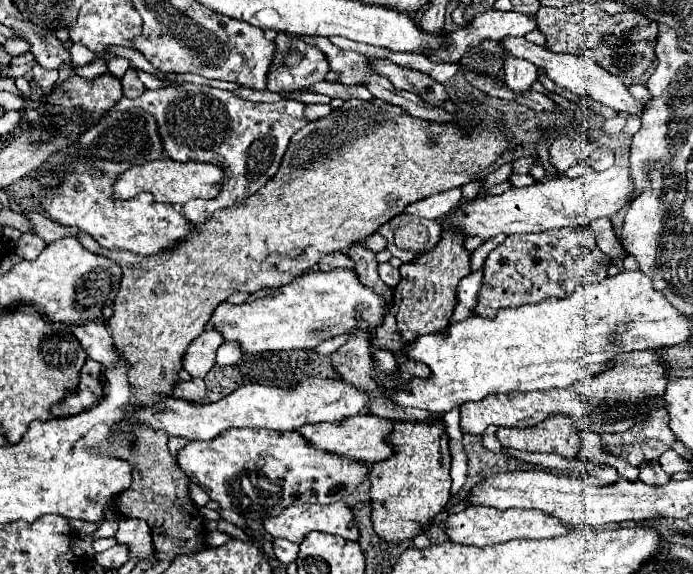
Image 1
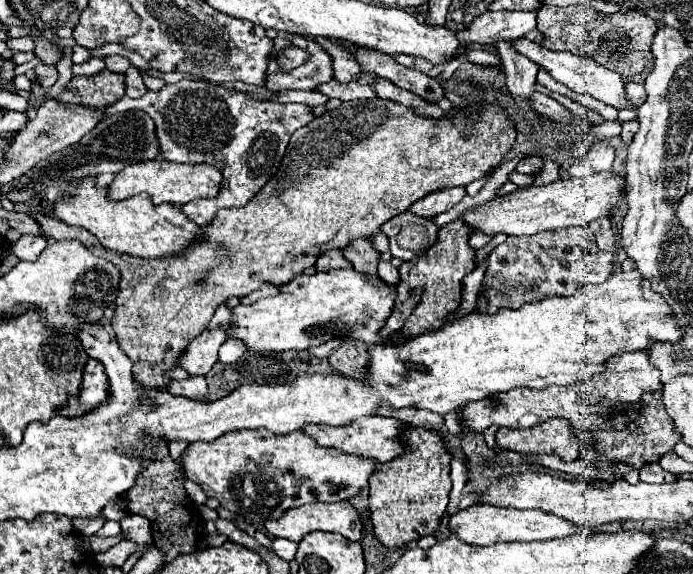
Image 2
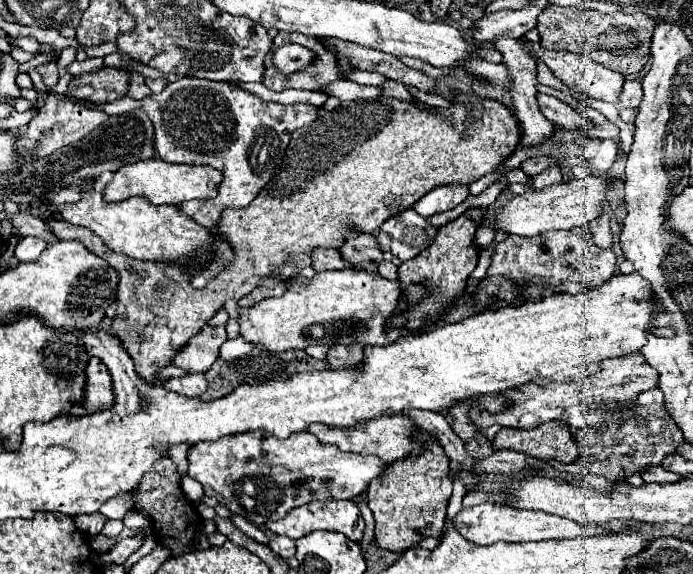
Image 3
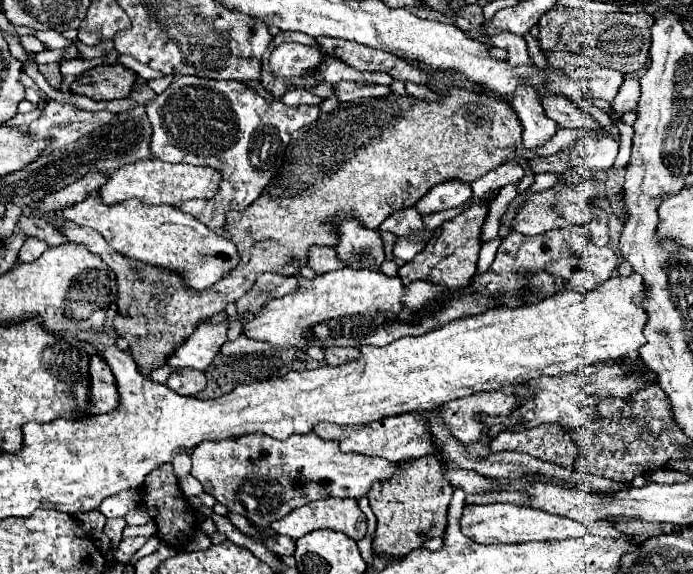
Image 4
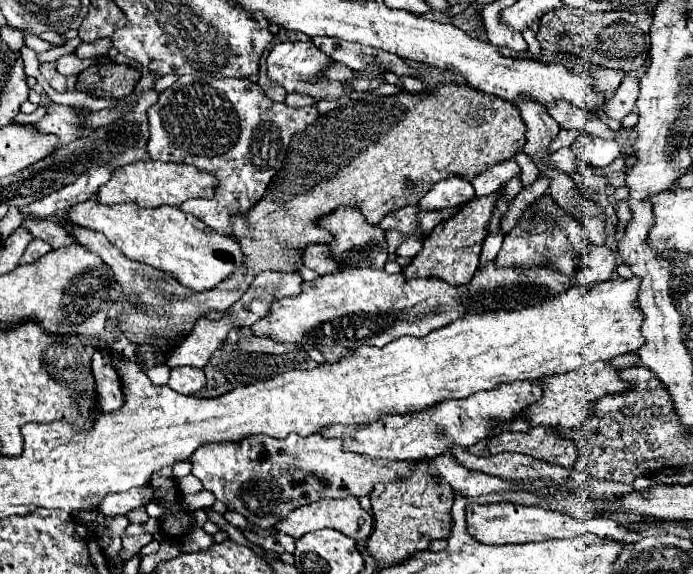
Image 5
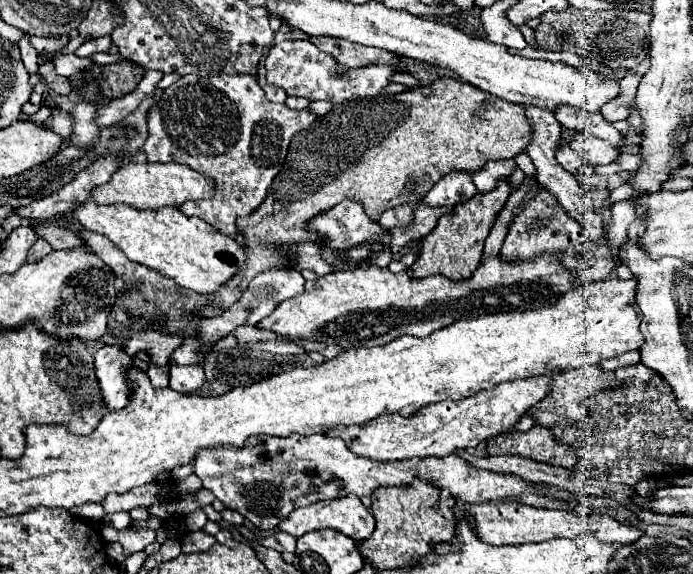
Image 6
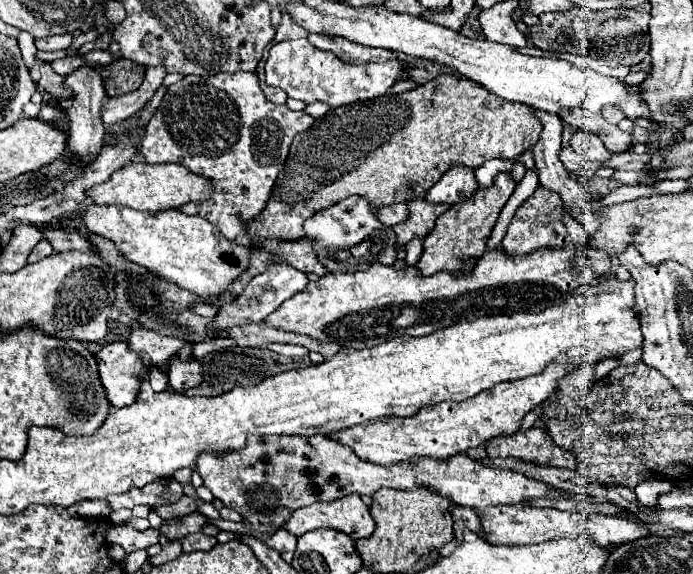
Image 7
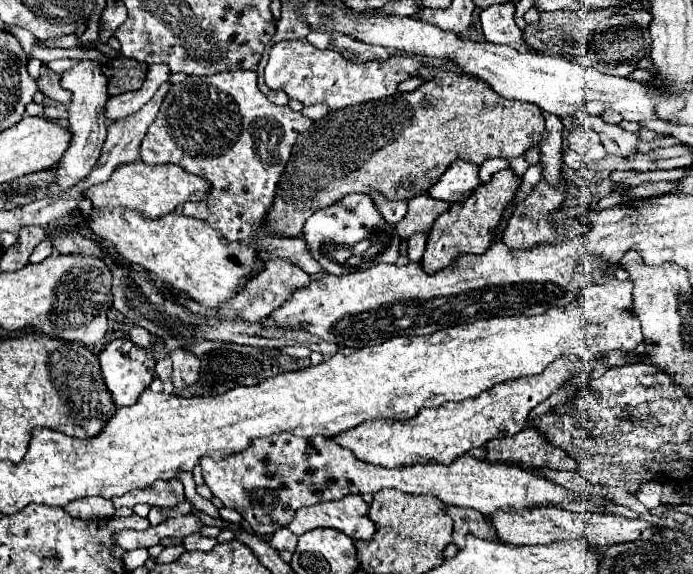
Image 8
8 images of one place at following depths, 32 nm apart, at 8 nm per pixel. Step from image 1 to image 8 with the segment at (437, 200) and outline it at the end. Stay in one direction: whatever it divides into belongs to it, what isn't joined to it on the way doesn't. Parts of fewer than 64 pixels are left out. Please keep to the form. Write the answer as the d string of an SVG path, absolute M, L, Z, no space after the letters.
M454 160L450 168L440 176L440 180L428 190L428 194L436 200L462 202L478 184L478 166L468 164L466 160Z

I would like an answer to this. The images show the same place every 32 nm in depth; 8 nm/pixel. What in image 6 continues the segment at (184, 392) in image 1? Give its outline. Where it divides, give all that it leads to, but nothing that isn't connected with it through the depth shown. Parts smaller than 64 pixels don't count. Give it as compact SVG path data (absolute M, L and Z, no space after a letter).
M172 364L170 366L170 388L176 392L194 392L204 384L204 370L200 364Z

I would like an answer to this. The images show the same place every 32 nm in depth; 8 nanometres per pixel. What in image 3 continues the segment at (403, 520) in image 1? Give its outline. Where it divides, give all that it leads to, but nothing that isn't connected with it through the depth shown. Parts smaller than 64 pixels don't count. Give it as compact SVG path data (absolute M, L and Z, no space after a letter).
M420 434L428 448L420 456L408 456L388 466L382 478L370 482L368 506L376 520L376 544L380 548L402 554L412 546L418 546L426 536L440 538L446 522L446 506L452 494L452 480L448 476L448 456L444 454L438 440L430 434Z

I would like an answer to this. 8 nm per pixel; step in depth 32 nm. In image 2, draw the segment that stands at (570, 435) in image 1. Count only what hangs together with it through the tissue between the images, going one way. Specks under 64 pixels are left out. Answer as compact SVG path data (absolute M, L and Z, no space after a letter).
M552 418L528 430L500 428L496 432L496 444L502 450L514 450L522 454L556 454L564 462L576 460L580 448L570 422L562 418Z

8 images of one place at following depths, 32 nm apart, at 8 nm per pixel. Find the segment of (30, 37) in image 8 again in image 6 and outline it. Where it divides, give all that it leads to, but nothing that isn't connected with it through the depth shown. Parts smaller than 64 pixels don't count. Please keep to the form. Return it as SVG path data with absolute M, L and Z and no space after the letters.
M28 34L23 35L19 42L19 49L21 50L21 58L28 70L29 74L38 73L38 69L40 65L40 59L38 57L38 52L36 49L30 44L30 36Z

